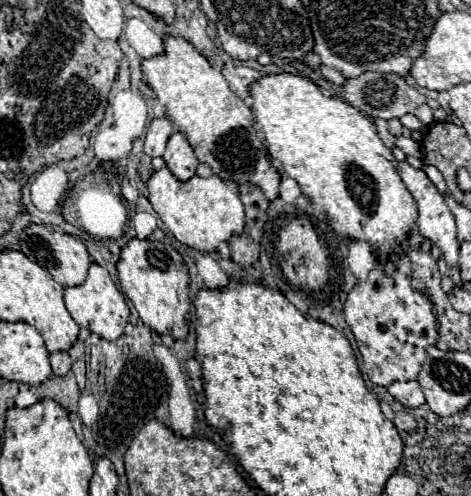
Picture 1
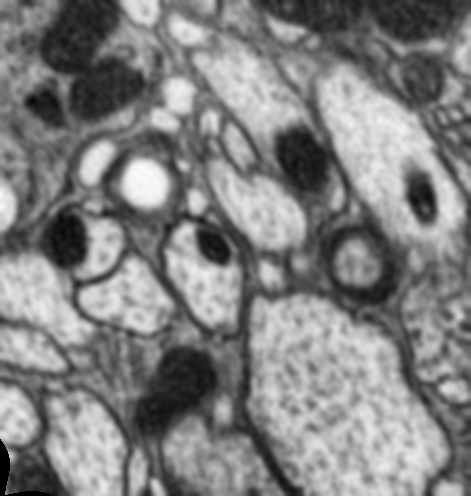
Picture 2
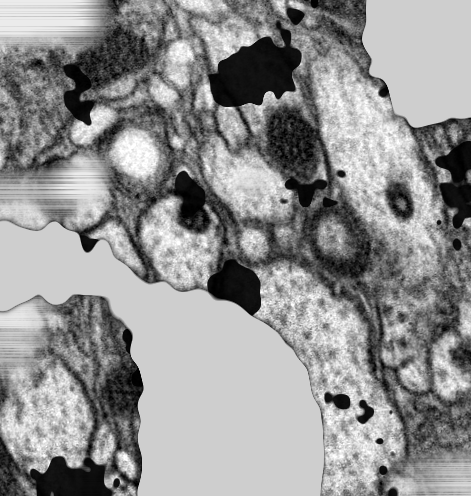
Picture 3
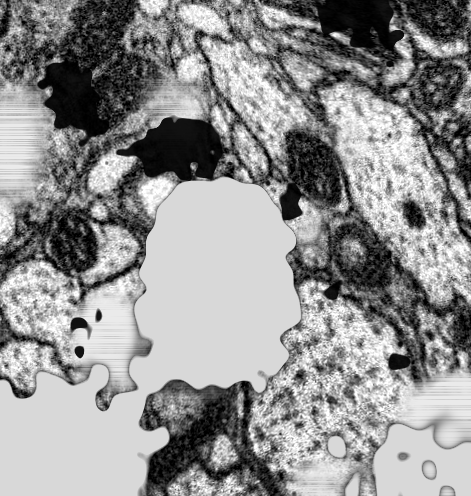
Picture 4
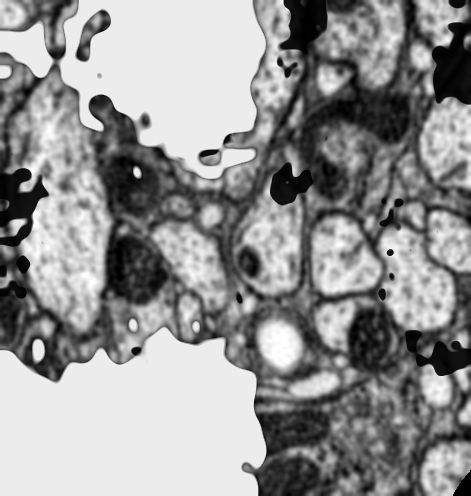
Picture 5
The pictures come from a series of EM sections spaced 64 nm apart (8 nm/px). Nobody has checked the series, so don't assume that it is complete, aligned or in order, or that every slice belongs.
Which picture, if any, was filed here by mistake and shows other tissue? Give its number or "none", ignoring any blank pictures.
none

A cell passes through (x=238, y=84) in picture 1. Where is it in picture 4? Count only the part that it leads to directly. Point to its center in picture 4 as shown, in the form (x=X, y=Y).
(x=306, y=74)

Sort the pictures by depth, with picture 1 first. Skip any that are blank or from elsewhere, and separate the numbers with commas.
1, 2, 3, 4, 5

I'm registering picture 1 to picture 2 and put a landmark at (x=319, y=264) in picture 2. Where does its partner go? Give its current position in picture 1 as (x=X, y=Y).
(x=263, y=257)

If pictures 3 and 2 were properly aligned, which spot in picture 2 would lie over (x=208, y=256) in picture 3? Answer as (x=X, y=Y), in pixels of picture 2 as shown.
(x=234, y=292)

